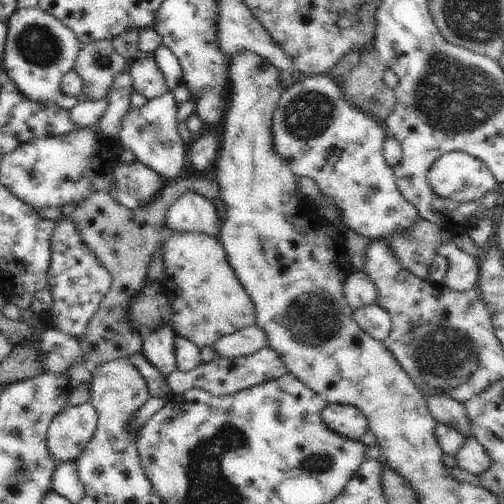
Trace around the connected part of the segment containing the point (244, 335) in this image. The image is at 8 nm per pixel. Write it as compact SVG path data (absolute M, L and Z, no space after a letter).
M254 324L228 334L225 337L218 338L212 344L212 349L218 356L236 358L254 354L254 352L258 352L264 346L268 347L266 332Z

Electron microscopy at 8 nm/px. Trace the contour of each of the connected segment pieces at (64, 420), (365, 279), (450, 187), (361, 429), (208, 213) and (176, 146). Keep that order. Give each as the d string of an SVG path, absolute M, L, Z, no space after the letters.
M90 401L56 414L47 432L47 446L57 464L75 462L92 440L98 411Z
M354 269L344 282L344 294L352 310L358 310L362 306L370 306L378 300L378 288L374 280L364 271Z
M464 151L447 152L436 162L433 162L429 170L428 182L434 190L434 194L448 198L456 204L466 204L467 202L474 202L474 200L482 202L488 192L498 191L500 188L498 182L494 180L494 176L488 170L488 166L479 158Z
M327 403L321 416L330 430L346 438L361 440L364 433L369 430L368 419L362 410L354 405Z
M188 192L166 212L165 226L176 232L198 232L219 238L222 224L218 224L218 210L209 198Z
M166 91L162 96L148 101L144 107L130 109L122 120L122 130L120 130L120 142L124 144L124 149L132 150L138 161L150 166L168 180L186 176L184 157L188 153L188 145L182 141L176 129L179 123L178 109L173 91Z

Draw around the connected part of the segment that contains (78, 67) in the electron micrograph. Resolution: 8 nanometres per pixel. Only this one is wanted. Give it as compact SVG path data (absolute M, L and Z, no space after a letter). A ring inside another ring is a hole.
M110 38L84 45L73 68L84 85L80 98L94 101L106 97L116 76L127 70L129 63L116 52Z

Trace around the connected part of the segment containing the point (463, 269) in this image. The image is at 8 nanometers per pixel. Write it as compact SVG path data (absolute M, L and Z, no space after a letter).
M451 242L440 244L436 250L449 262L448 274L444 278L444 285L455 291L469 291L478 287L480 268L478 259L468 255Z

